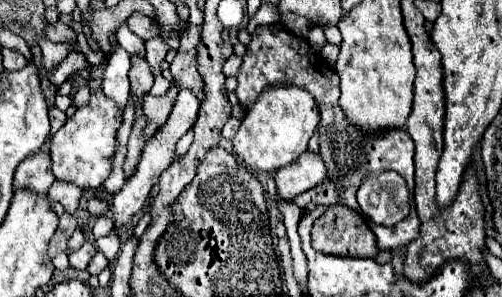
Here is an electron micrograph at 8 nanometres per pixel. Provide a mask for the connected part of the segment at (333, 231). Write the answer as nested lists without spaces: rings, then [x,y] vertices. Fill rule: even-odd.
[[[331,205],[327,211],[313,223],[311,229],[311,245],[319,253],[331,253],[337,257],[375,257],[377,243],[365,219],[345,205]]]

